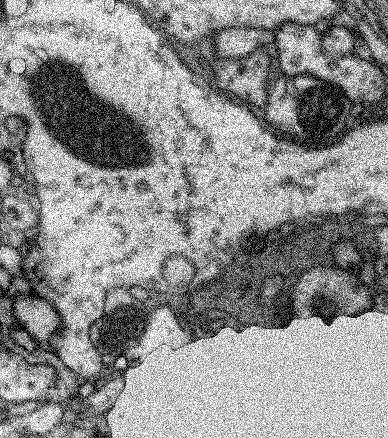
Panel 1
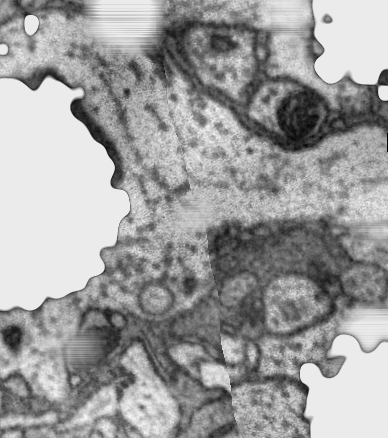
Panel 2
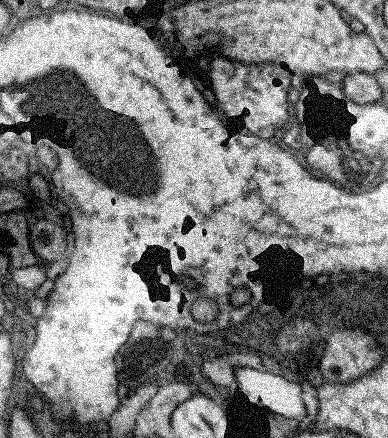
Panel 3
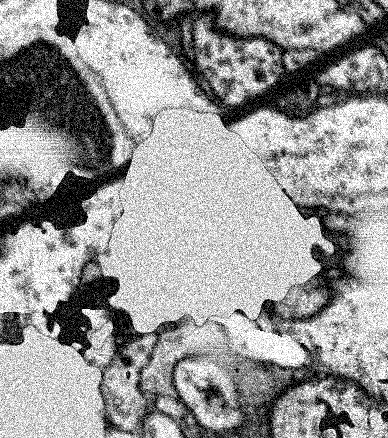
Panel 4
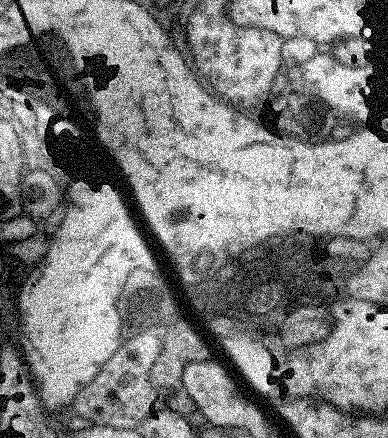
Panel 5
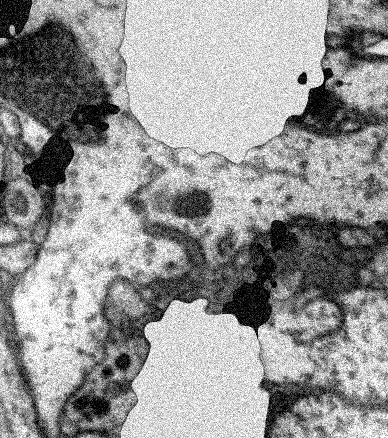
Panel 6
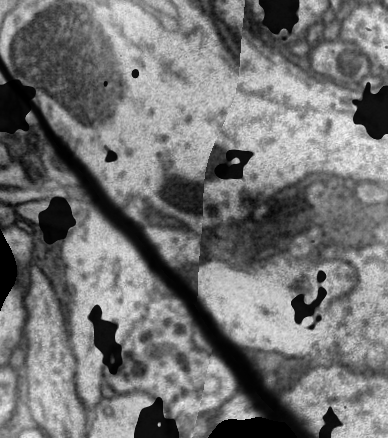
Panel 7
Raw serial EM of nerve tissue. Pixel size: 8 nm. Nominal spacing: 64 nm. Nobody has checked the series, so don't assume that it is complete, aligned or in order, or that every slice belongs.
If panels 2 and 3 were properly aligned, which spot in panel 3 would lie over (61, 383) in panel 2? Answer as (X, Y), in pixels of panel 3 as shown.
(109, 395)

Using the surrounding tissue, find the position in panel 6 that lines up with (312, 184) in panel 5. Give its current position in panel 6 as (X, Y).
(324, 176)

